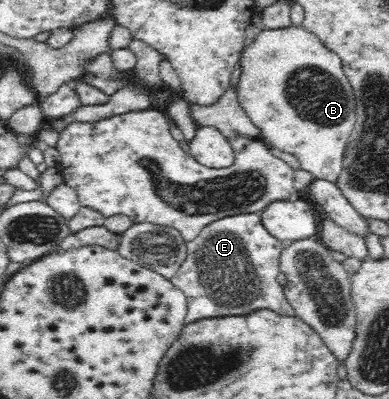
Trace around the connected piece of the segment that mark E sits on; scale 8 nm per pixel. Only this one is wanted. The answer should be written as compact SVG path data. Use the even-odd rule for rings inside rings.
M242 213L208 224L192 241L186 242L186 259L169 281L187 297L185 323L211 317L248 315L259 309L269 309L276 313L295 315L288 303L283 287L278 283L279 257L284 243L276 239L261 223L260 213Z

